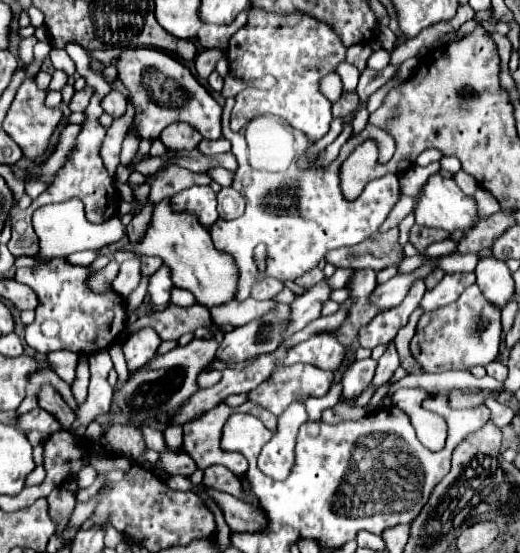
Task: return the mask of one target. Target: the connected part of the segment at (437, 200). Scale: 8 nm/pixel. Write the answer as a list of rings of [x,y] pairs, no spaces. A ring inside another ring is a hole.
[[[432,174],[428,178],[426,186],[422,188],[420,196],[416,198],[414,216],[416,216],[416,224],[420,224],[420,226],[442,228],[442,230],[448,230],[448,232],[454,232],[458,228],[468,230],[478,220],[476,200],[464,196],[464,192],[456,186],[456,182],[452,178],[444,178],[440,174]]]

